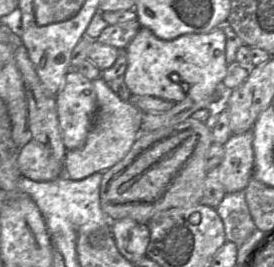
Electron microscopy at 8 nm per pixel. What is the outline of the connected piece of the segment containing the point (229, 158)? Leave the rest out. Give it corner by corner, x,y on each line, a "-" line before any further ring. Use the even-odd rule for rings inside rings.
253,132
233,134
224,144
224,156
220,163
220,180
226,193
245,190
253,176

